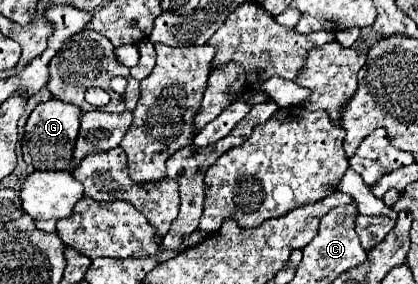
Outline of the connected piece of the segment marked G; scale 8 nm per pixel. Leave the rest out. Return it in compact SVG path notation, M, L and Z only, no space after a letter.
M50 99L46 103L36 105L32 115L26 123L26 133L22 141L22 155L28 165L34 165L34 169L50 169L50 171L62 171L72 161L74 143L80 129L80 115L82 111L70 103L62 103L58 99Z

